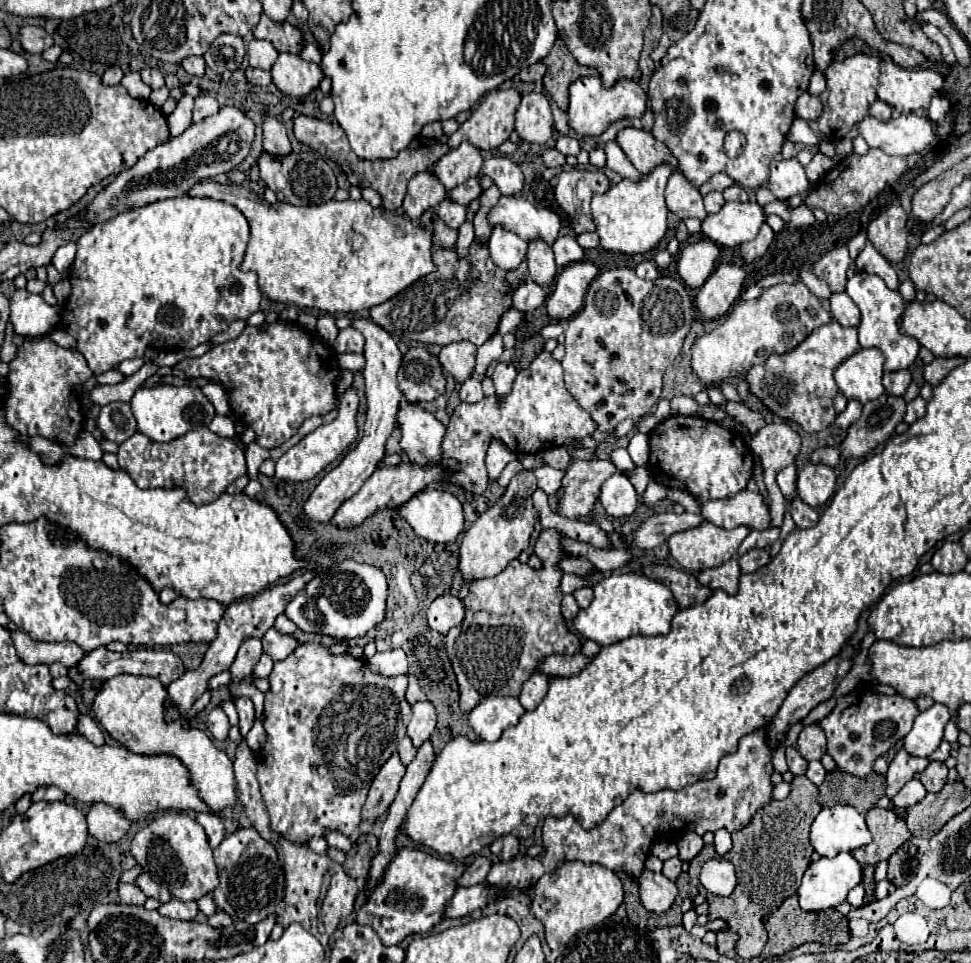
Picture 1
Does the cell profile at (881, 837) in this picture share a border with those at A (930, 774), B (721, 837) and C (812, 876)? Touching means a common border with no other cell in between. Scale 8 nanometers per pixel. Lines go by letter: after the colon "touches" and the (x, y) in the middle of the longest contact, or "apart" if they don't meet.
A: apart
B: apart
C: touches (856, 859)

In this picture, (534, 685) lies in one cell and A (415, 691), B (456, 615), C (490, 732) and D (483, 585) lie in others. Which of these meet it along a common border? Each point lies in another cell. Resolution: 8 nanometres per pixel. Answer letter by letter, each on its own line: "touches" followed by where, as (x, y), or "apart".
A: apart
B: apart
C: touches (520, 704)
D: touches (524, 682)

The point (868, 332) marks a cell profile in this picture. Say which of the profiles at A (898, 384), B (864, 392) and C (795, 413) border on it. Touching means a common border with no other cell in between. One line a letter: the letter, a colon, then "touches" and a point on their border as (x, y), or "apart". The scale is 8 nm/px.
A: touches (895, 370)
B: touches (879, 352)
C: touches (857, 337)

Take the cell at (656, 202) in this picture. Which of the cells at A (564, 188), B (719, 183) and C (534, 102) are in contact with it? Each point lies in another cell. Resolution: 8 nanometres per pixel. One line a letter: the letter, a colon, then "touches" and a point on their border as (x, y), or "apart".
A: touches (590, 206)
B: apart
C: apart

